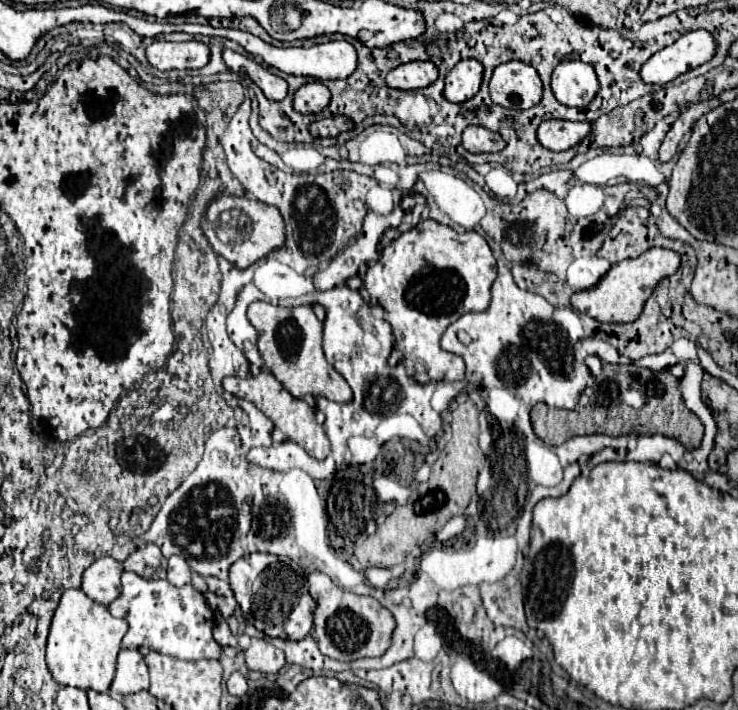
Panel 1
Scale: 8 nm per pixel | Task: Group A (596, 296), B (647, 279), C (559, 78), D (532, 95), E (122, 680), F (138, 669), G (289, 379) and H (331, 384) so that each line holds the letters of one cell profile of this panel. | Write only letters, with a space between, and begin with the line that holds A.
A B
C
D
E F
G H

